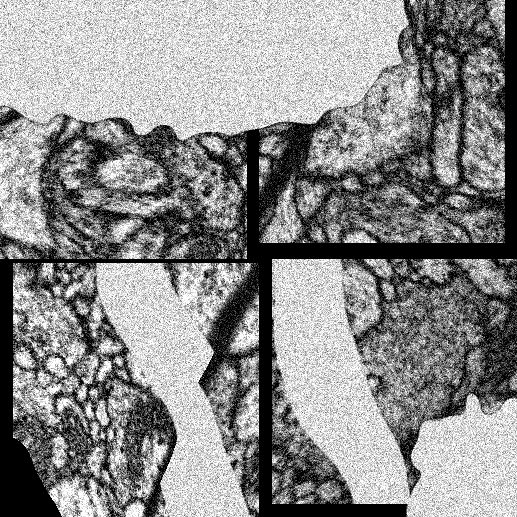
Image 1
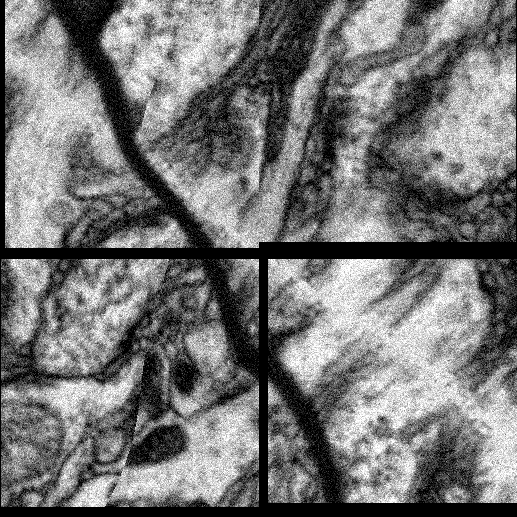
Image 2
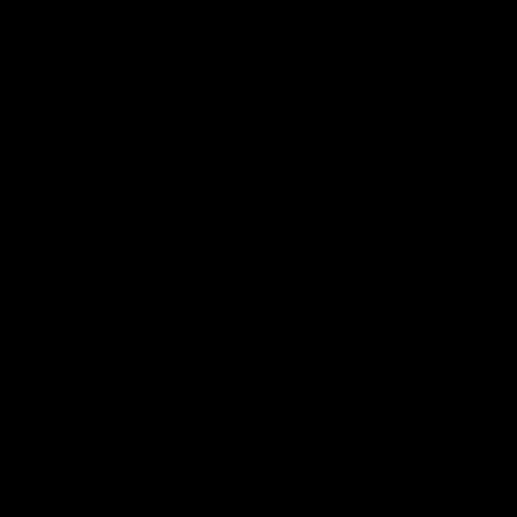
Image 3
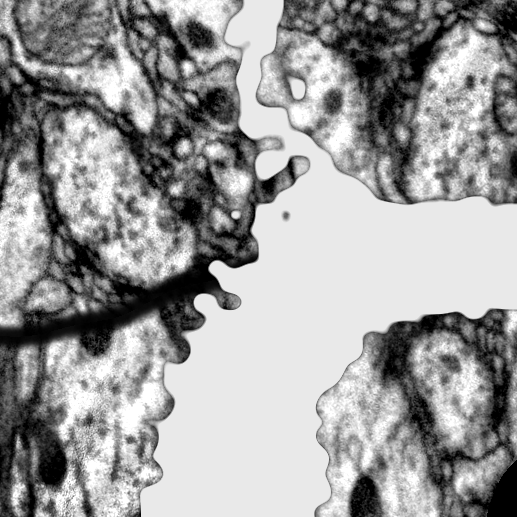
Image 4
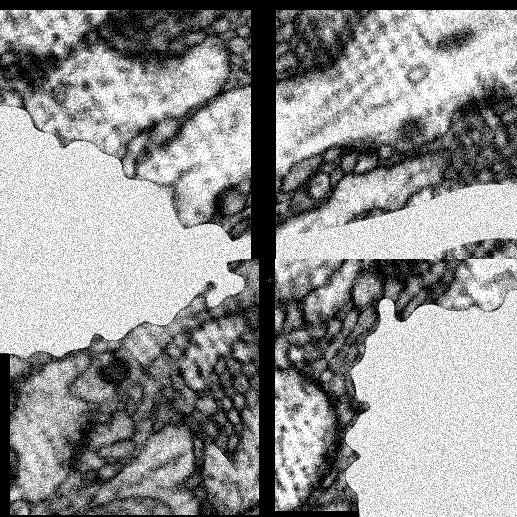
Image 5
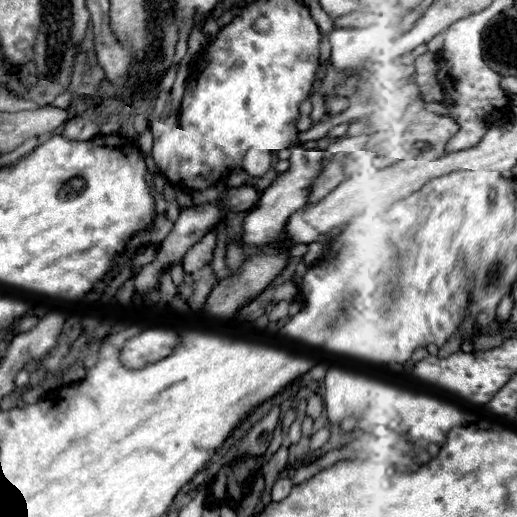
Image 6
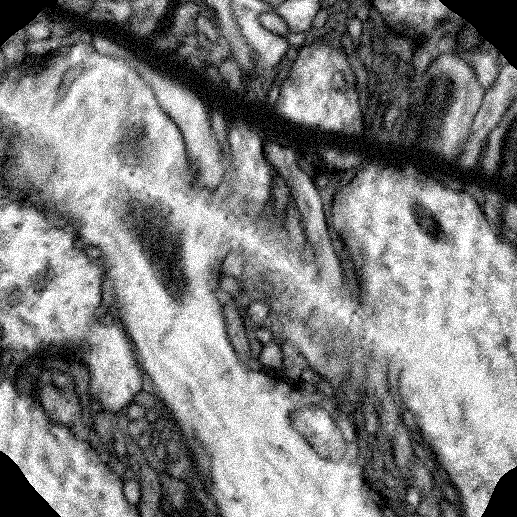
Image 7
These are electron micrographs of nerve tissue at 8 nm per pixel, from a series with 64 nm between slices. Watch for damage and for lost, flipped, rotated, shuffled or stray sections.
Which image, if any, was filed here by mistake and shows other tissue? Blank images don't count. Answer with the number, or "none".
1

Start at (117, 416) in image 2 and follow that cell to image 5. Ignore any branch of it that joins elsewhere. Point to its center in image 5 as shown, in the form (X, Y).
(120, 450)

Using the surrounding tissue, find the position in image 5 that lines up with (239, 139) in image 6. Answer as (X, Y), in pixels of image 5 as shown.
(288, 414)

